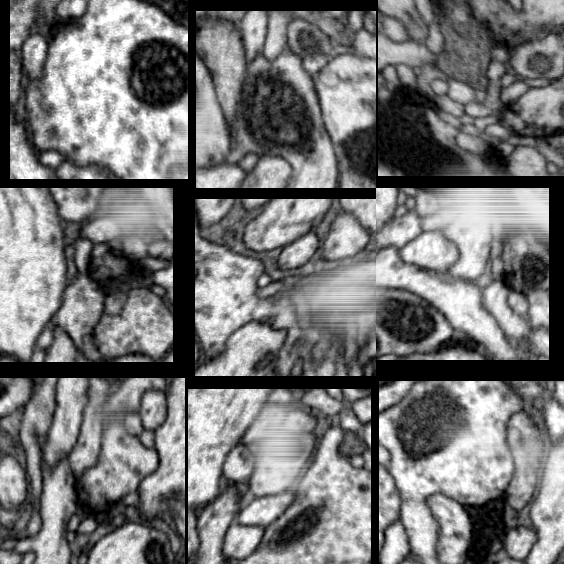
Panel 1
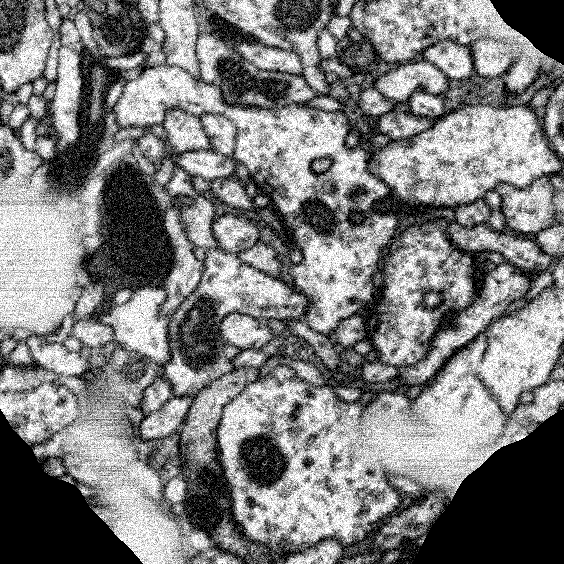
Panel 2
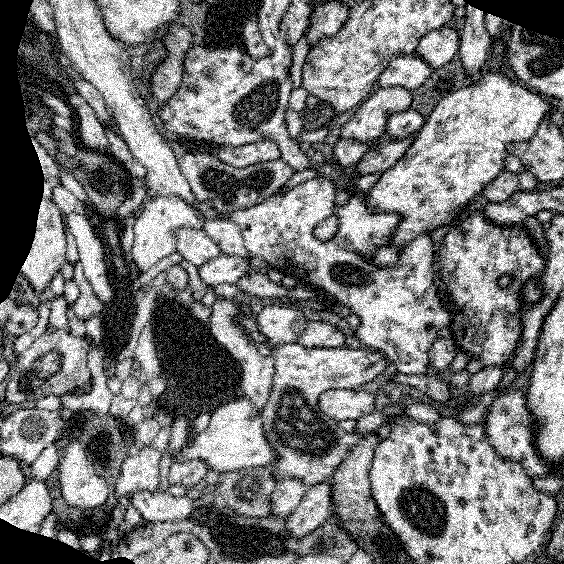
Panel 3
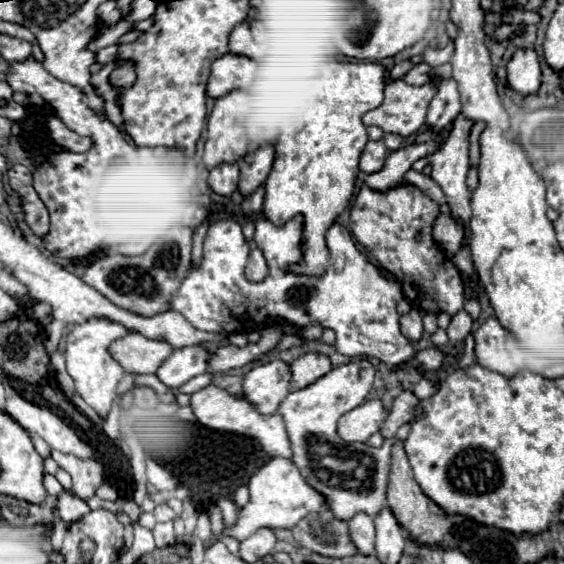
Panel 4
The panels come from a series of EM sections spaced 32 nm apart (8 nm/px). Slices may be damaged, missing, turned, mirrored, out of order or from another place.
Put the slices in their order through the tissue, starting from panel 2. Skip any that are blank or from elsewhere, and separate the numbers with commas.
2, 3, 4, 1

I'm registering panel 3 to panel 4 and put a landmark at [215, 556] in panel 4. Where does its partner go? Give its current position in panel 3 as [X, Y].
[146, 461]

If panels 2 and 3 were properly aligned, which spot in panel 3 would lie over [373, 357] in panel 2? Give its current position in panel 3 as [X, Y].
[474, 367]

